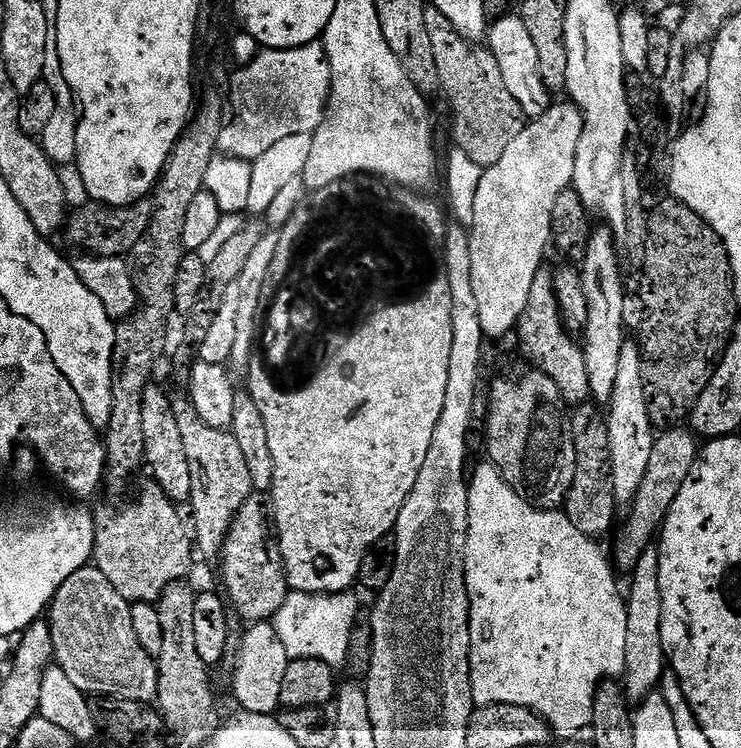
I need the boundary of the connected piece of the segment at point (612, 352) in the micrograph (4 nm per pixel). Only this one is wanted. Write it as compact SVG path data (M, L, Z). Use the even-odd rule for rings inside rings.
M607 226L593 231L590 246L582 265L584 293L588 303L586 326L582 330L582 347L586 358L586 378L590 378L589 397L597 405L606 406L614 394L614 382L618 379L618 358L622 358L624 333L624 282L620 278L620 262L616 258L614 233Z

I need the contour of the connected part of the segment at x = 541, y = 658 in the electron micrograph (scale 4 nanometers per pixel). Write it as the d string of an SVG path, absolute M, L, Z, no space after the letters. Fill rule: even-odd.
M483 462L476 468L476 473L471 473L470 483L468 485L468 541L466 542L466 550L464 551L464 577L466 578L466 590L468 591L468 601L470 602L470 610L468 611L468 625L470 626L470 682L472 683L472 703L476 706L483 706L486 704L509 704L510 706L522 706L529 708L532 712L537 712L543 720L547 720L549 728L559 730L559 728L584 728L587 729L592 722L592 715L594 714L594 698L596 691L600 685L605 682L615 681L617 678L623 677L624 667L626 666L626 596L616 585L617 573L614 571L613 561L599 548L597 541L593 537L582 534L574 522L570 522L568 513L563 510L553 510L551 512L544 512L540 508L530 506L521 496L512 489L507 482L502 478L502 474L493 466L491 462Z

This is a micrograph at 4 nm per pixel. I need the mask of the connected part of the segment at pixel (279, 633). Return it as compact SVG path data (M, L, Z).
M289 591L286 602L273 617L275 634L289 660L318 658L334 670L345 665L350 634L359 617L358 602L352 592L310 593Z

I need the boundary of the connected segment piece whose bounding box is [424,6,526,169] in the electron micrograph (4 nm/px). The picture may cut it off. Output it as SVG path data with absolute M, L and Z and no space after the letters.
M428 6L424 10L424 25L430 34L430 47L434 49L434 66L438 66L438 78L442 96L452 103L452 136L456 139L455 147L466 154L473 162L478 162L480 168L489 168L502 158L506 146L518 138L526 123L526 117L522 106L514 102L514 94L506 87L502 78L502 70L498 67L498 58L489 52L487 47L477 46L473 41L462 38L450 26L450 18L439 12L437 8Z

